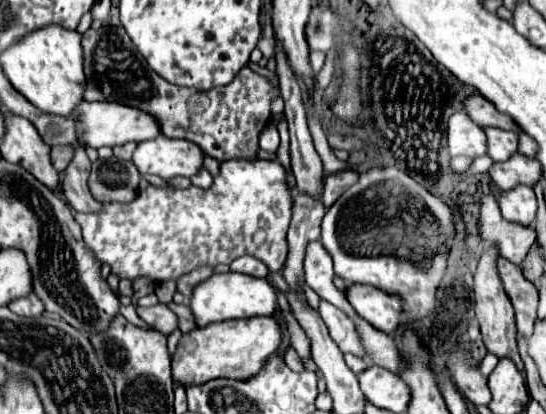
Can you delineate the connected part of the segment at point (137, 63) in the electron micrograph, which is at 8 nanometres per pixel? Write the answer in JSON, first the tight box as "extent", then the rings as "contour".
{"extent":[81,24,281,160],"contour":[[[103,24],[101,28],[89,28],[83,34],[81,40],[83,46],[83,66],[85,66],[85,100],[99,100],[99,102],[117,102],[117,104],[125,104],[131,108],[139,108],[147,114],[151,114],[159,128],[161,134],[165,134],[167,138],[185,138],[189,142],[195,142],[197,146],[201,146],[201,150],[209,156],[213,156],[215,160],[231,160],[231,158],[255,158],[257,150],[259,150],[259,134],[265,128],[265,124],[271,118],[271,102],[281,96],[279,94],[279,86],[271,84],[265,76],[255,74],[253,70],[249,70],[247,66],[235,76],[235,80],[227,86],[217,86],[211,88],[207,92],[195,90],[195,88],[181,88],[175,84],[169,84],[167,80],[163,80],[159,74],[155,74],[151,70],[151,66],[147,66],[145,58],[139,54],[139,50],[135,50],[131,38],[127,36],[127,32],[123,30],[123,26],[111,26],[111,24]]]}

